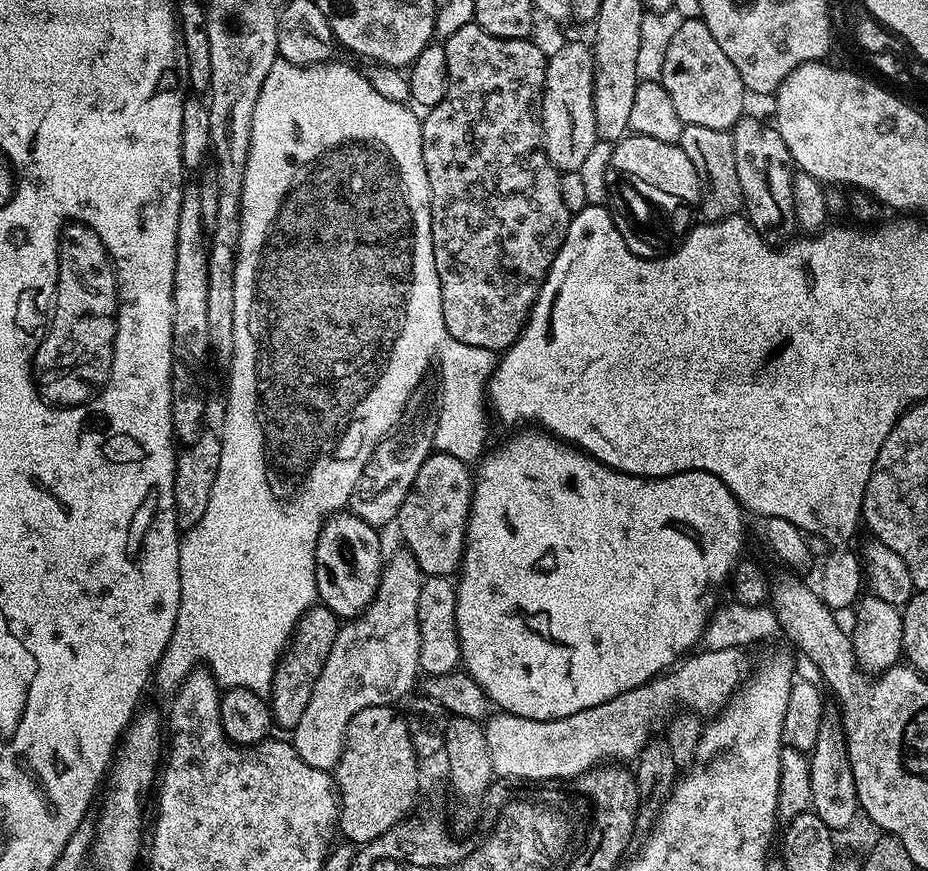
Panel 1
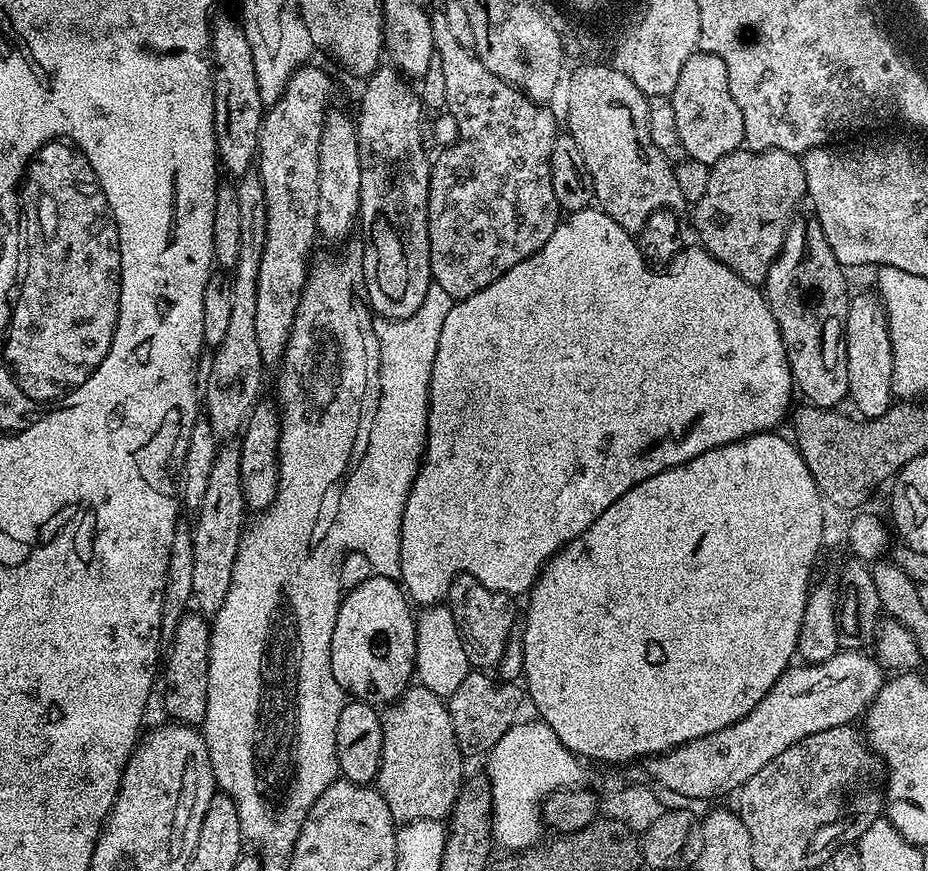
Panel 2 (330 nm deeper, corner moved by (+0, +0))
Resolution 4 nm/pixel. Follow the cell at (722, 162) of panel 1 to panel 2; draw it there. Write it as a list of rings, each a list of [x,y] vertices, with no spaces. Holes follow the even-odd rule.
[[[741,146],[734,152],[728,152],[717,164],[709,167],[710,182],[706,182],[706,194],[695,201],[692,212],[692,224],[700,235],[699,243],[711,256],[718,258],[723,264],[730,266],[746,282],[757,286],[763,285],[768,276],[770,266],[776,261],[784,235],[794,219],[792,211],[796,203],[807,197],[806,174],[804,161],[797,153],[786,150],[767,148],[761,152],[753,152]]]

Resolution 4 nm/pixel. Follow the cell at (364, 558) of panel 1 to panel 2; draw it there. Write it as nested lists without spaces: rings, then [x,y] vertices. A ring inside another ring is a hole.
[[[374,574],[366,582],[343,593],[330,642],[330,662],[338,686],[349,697],[367,701],[373,706],[387,706],[393,700],[400,699],[400,695],[413,683],[416,671],[416,622],[408,604],[410,600],[403,587],[388,574]]]

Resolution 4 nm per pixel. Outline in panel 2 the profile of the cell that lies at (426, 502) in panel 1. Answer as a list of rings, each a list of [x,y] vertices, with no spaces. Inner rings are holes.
[[[468,573],[456,576],[452,580],[447,599],[460,636],[464,639],[469,665],[478,670],[490,670],[497,667],[513,635],[511,632],[514,624],[516,622],[517,625],[518,622],[517,601],[505,592],[489,590]]]

